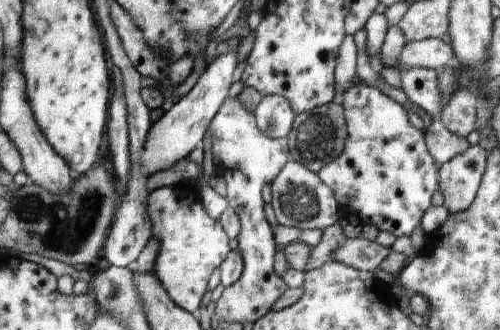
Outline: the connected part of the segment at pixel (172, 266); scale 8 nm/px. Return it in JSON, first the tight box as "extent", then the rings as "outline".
{"extent":[149,186,231,313],"outline":[[[162,186],[149,195],[149,214],[153,221],[154,237],[159,241],[153,273],[164,285],[171,299],[181,309],[195,313],[205,295],[211,273],[222,264],[231,247],[218,219],[209,217],[200,199],[184,195],[183,187]]]}

